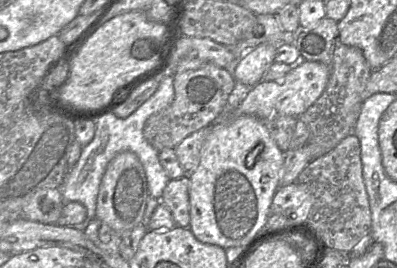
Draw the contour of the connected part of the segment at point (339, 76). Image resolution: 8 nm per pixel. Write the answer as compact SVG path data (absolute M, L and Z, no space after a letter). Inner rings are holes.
M328 17L321 19L312 29L304 29L295 42L301 60L320 62L329 69L329 79L321 96L297 119L307 124L312 160L334 149L344 138L353 134L363 100L362 93L372 74L361 49L341 42L338 22Z

